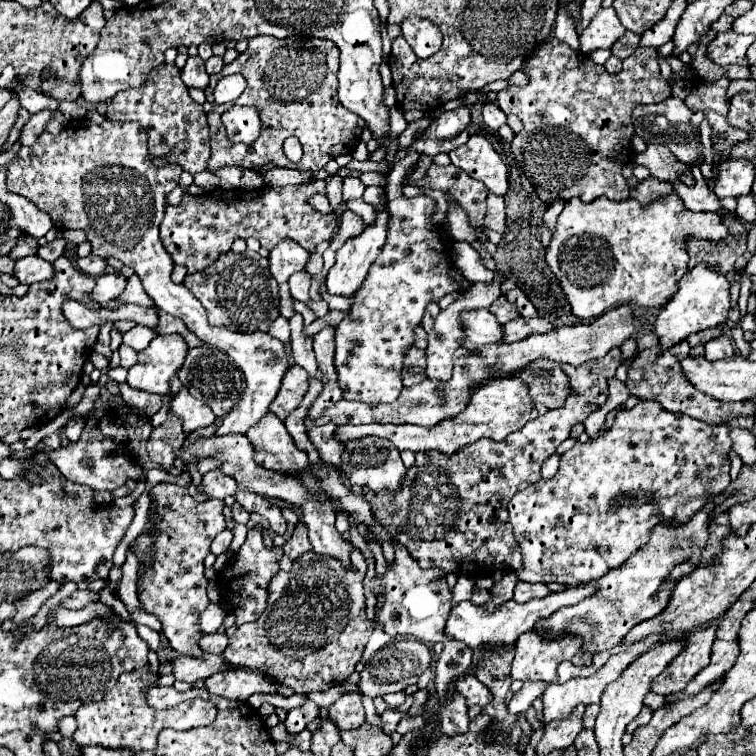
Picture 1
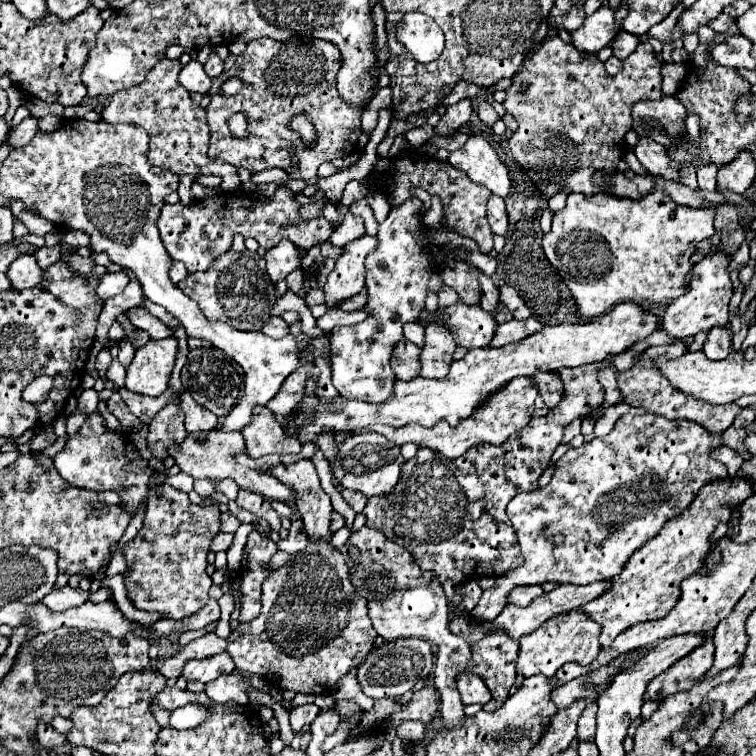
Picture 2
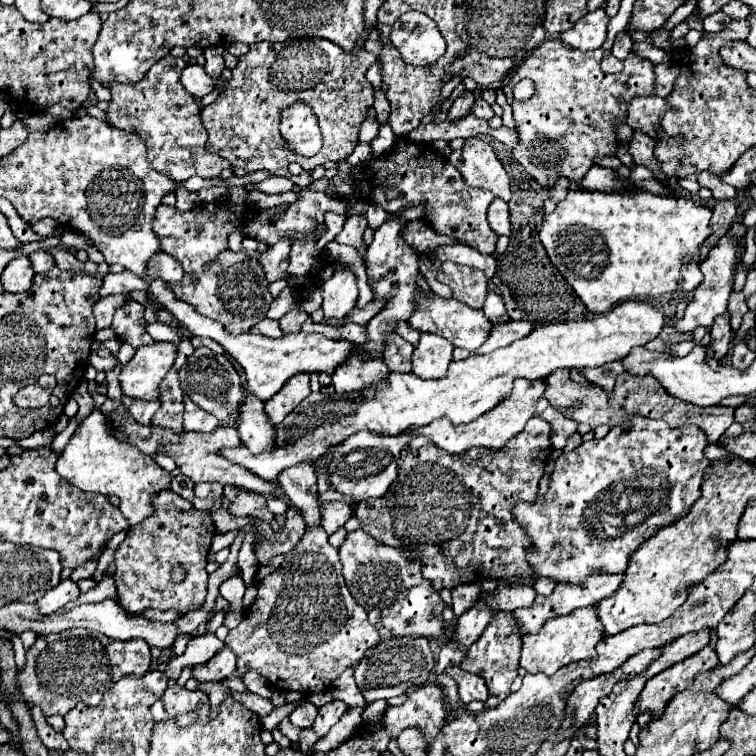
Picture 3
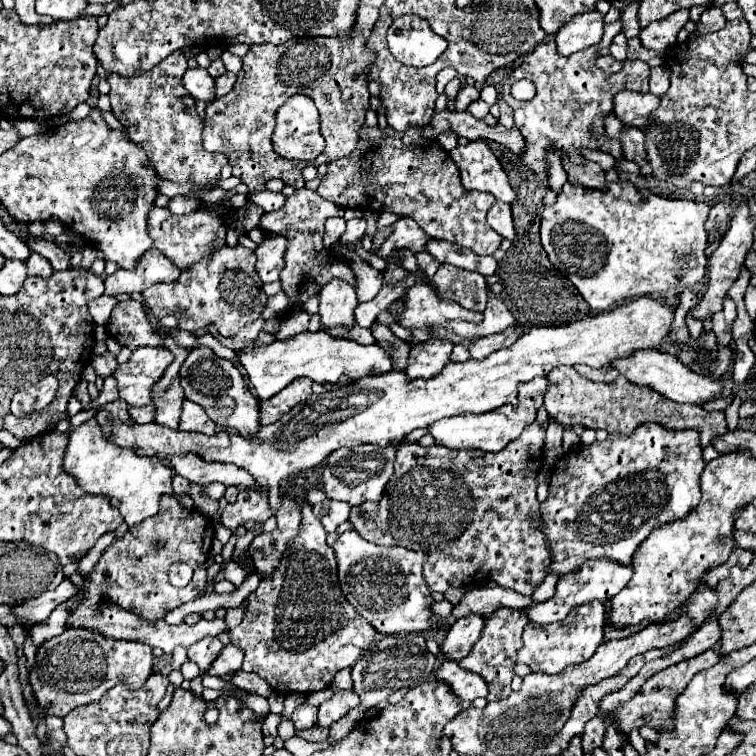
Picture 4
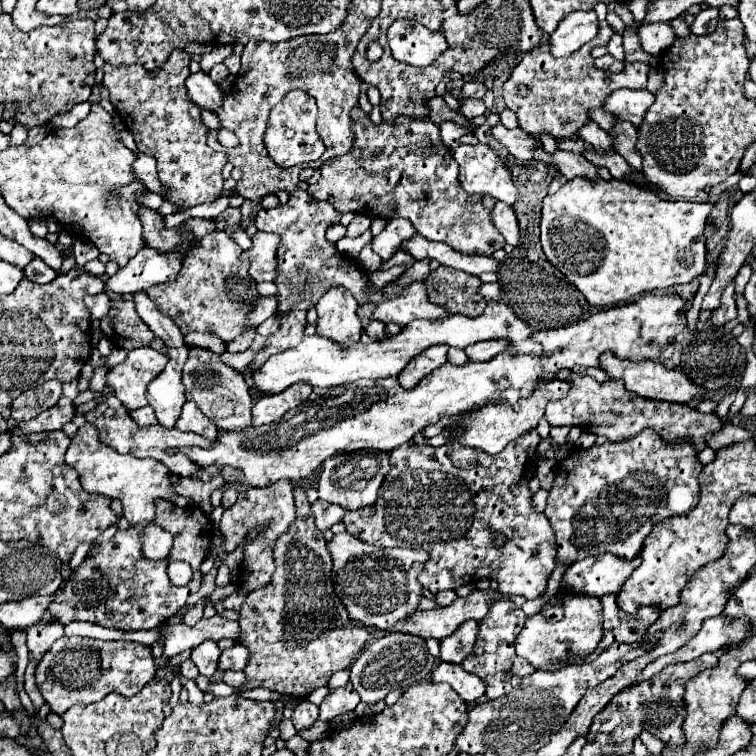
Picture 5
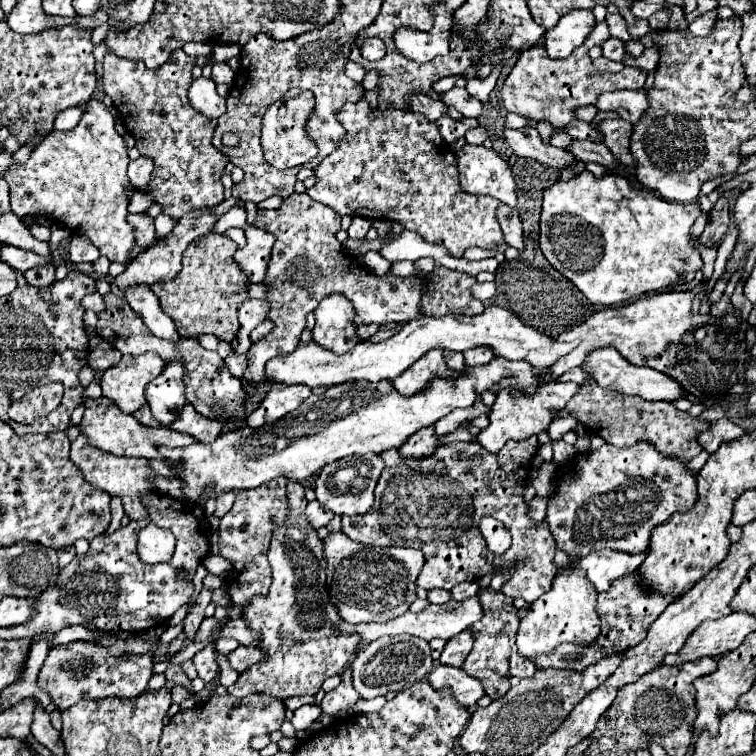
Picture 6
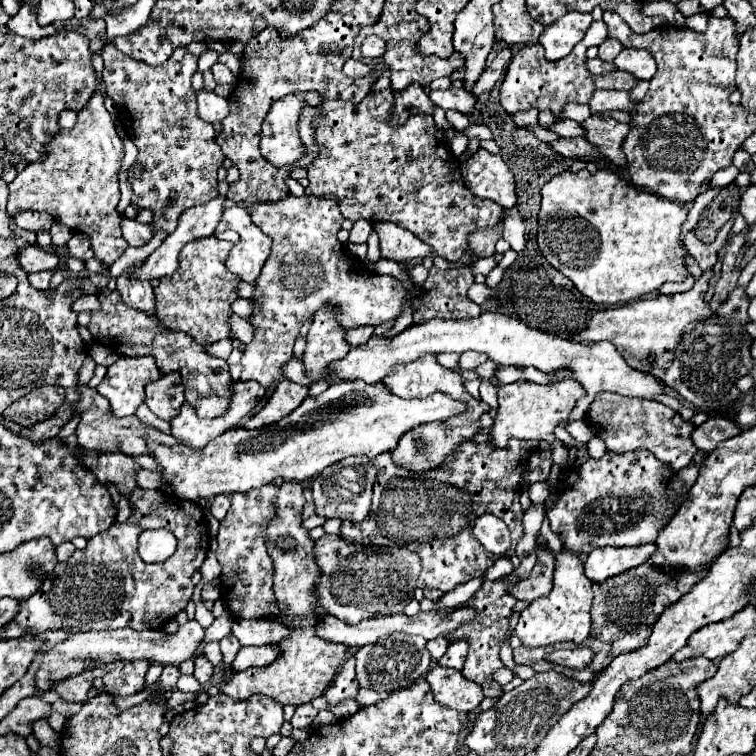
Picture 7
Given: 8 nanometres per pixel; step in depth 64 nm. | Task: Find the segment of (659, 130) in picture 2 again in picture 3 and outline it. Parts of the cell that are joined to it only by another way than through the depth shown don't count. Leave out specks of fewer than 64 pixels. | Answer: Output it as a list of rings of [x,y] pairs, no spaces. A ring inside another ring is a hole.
[[[646,96],[646,98],[632,98],[626,112],[626,124],[632,130],[642,130],[644,134],[656,138],[656,128],[660,116],[668,110],[668,104],[660,96]]]

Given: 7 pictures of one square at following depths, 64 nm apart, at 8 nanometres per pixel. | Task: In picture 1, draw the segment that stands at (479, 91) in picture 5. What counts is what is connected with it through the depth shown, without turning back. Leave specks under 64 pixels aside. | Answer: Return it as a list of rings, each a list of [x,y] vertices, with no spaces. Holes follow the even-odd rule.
[[[458,106],[456,110],[442,112],[434,118],[434,122],[426,128],[424,138],[432,140],[450,140],[456,138],[470,122],[470,110],[466,106]]]

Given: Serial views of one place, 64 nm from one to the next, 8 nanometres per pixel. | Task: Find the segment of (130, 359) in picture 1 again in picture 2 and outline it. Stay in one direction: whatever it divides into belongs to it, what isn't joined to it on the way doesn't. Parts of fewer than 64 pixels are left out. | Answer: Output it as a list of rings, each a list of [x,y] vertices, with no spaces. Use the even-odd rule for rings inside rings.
[[[122,340],[122,342],[120,342],[120,352],[118,352],[118,358],[120,358],[120,362],[122,362],[124,366],[128,366],[128,364],[132,362],[134,352],[136,352],[136,348],[134,348],[128,340]]]

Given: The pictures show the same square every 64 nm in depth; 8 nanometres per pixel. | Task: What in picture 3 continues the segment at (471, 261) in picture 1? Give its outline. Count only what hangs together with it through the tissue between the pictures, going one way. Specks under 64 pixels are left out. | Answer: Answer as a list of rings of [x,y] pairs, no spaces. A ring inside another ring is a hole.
[[[488,290],[488,298],[486,298],[486,304],[484,304],[484,314],[486,314],[486,318],[490,320],[492,326],[510,322],[510,316],[506,312],[506,306],[504,306],[502,298],[492,290]]]

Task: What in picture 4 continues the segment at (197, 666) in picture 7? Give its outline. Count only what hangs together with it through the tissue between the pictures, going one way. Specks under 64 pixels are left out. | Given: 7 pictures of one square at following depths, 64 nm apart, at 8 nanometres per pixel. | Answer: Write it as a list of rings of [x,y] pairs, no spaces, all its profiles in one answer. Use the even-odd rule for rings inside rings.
[[[208,636],[208,638],[200,640],[200,642],[196,642],[192,648],[188,648],[188,660],[196,662],[202,672],[208,672],[212,662],[220,654],[220,650],[222,650],[222,642],[218,638]]]

